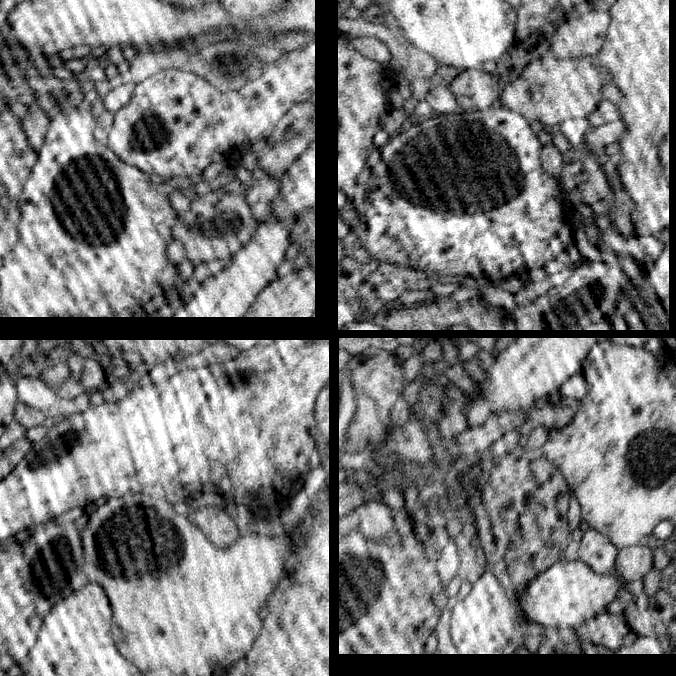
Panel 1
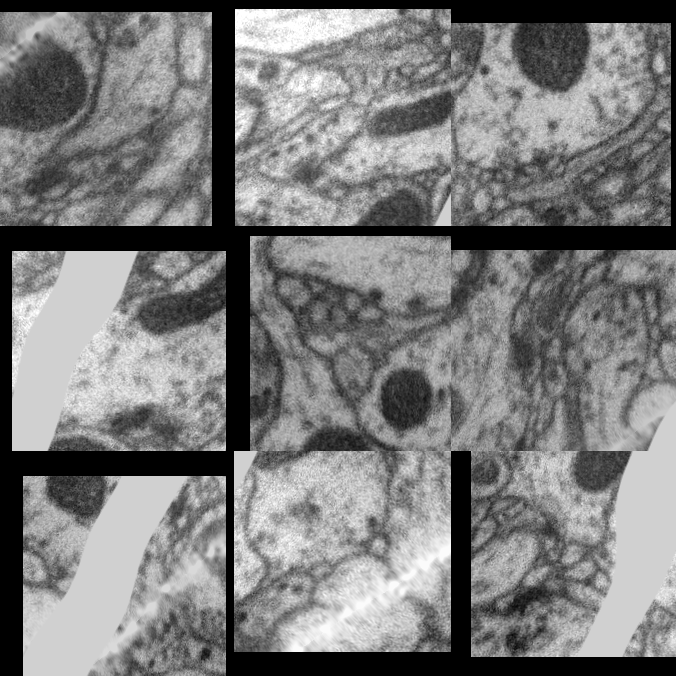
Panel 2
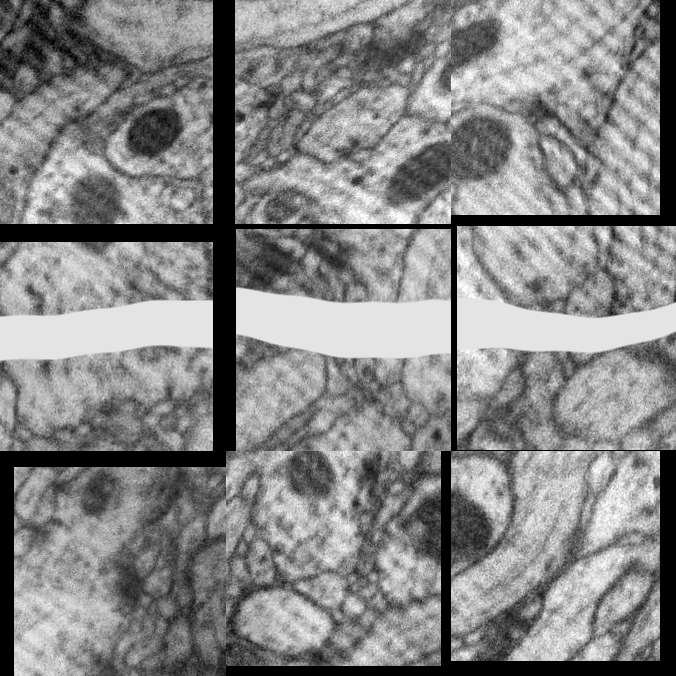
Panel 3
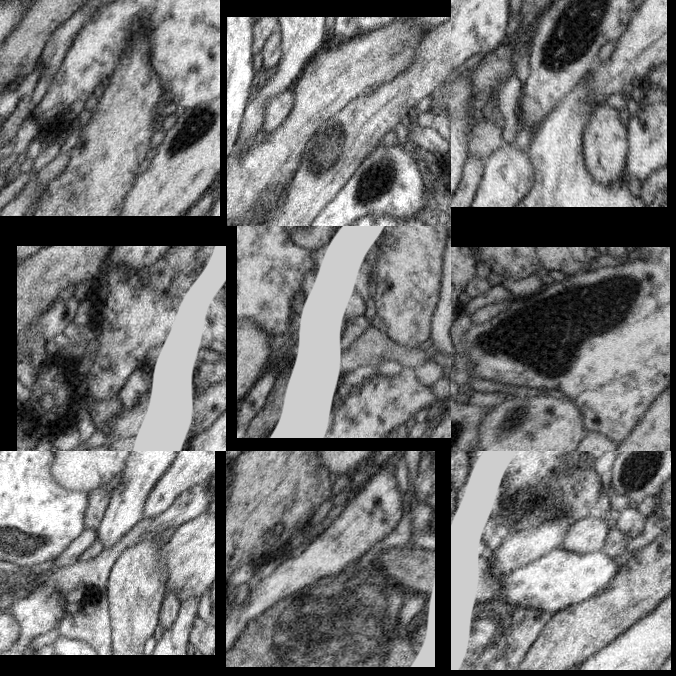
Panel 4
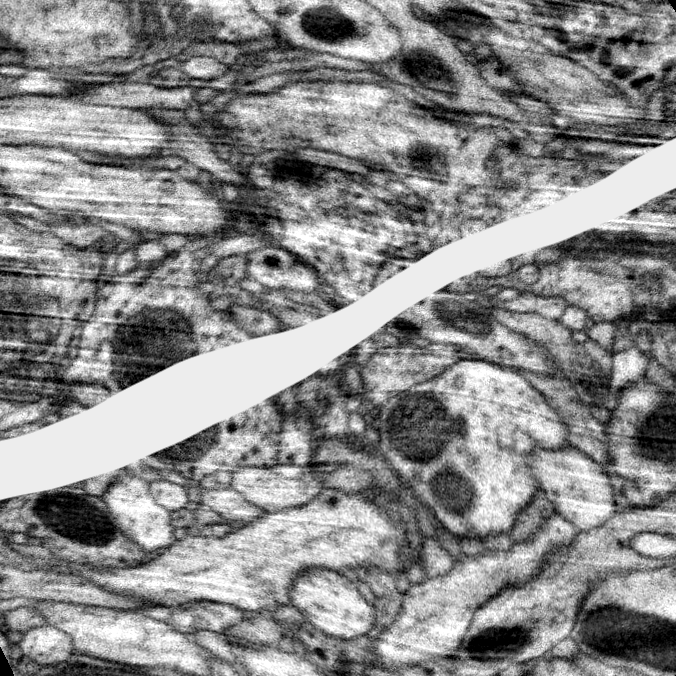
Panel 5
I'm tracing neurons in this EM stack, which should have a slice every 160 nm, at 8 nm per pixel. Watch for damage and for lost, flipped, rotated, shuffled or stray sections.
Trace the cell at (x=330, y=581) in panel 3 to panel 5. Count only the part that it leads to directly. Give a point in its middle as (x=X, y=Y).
(x=171, y=496)

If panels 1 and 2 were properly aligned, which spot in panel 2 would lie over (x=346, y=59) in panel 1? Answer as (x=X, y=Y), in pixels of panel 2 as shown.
(x=562, y=619)

